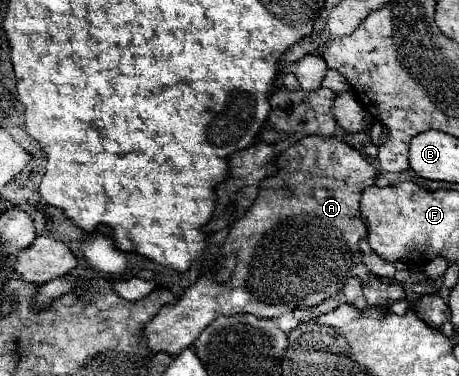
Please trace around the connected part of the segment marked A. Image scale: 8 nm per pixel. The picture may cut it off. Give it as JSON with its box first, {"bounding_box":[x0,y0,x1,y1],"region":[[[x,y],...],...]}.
{"bounding_box":[144,136,380,356],"region":[[[308,136],[302,138],[292,152],[280,154],[278,174],[262,180],[256,202],[246,210],[244,218],[232,226],[226,244],[220,248],[220,258],[232,252],[236,254],[232,278],[226,284],[218,284],[212,276],[202,276],[190,288],[186,288],[186,296],[182,294],[174,306],[168,304],[160,308],[160,312],[144,326],[148,350],[152,354],[168,352],[170,356],[178,356],[182,350],[192,346],[206,324],[214,322],[216,316],[248,312],[262,318],[274,318],[284,312],[310,308],[336,296],[346,278],[356,276],[366,282],[372,274],[366,268],[364,256],[358,248],[358,242],[368,236],[368,226],[360,214],[360,196],[364,188],[376,182],[378,174],[380,168],[376,168],[340,138]]]}

